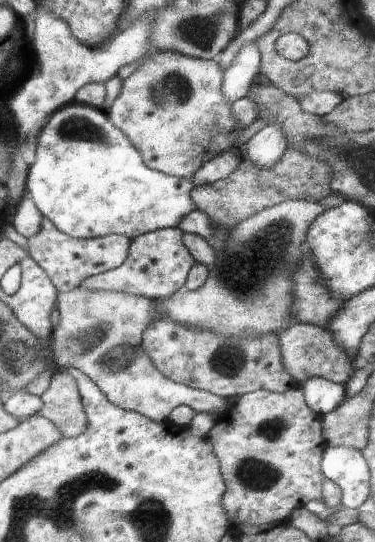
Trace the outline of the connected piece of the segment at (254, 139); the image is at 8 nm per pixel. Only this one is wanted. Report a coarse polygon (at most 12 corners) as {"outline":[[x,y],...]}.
{"outline":[[267,124],[237,151],[251,164],[279,162],[287,138]]}

